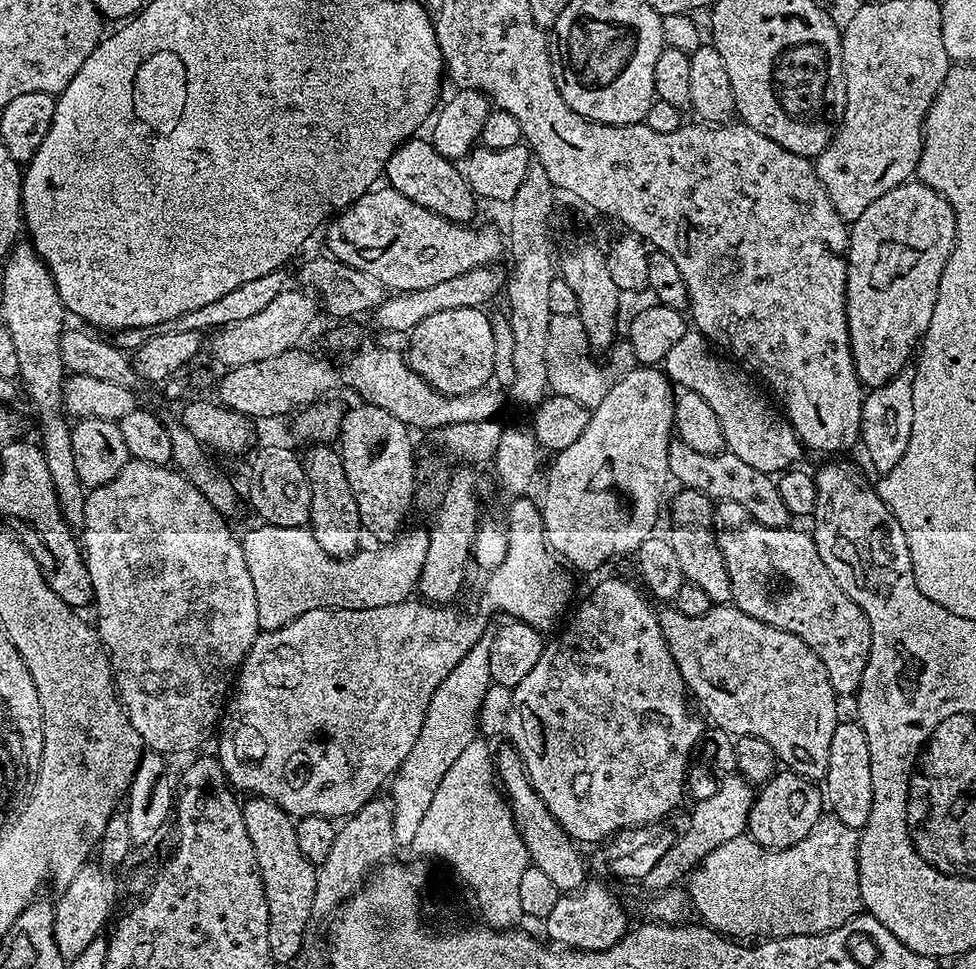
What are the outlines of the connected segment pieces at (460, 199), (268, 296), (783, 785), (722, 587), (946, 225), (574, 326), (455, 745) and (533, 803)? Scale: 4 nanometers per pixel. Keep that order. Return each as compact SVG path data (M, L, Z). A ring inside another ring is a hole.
M420 139L407 140L406 143L394 150L394 154L384 167L387 187L398 190L398 194L406 194L406 198L410 198L410 202L414 202L418 206L426 206L426 210L430 210L447 220L453 220L455 224L468 224L471 221L472 211L475 210L476 204L478 205L478 200L468 186L465 173L461 169L459 172L456 169L459 167L453 161L447 160L444 156L438 154L431 142L427 139Z
M283 271L262 274L262 278L253 278L251 282L245 282L243 286L234 286L234 290L229 290L225 296L208 303L206 306L198 306L197 309L190 310L170 322L162 322L158 326L119 329L115 333L114 343L117 348L131 354L138 350L138 346L142 346L142 342L150 342L150 338L154 338L158 334L170 334L171 332L208 334L217 328L225 328L234 322L242 322L245 318L251 318L254 314L259 314L268 303L274 302L274 298L278 298L278 294L282 294L286 290L284 275Z
M780 770L755 793L748 815L747 835L766 848L794 846L814 830L814 824L825 812L825 797L813 781L796 772Z
M681 487L679 491L680 493L670 500L672 520L676 523L670 533L670 539L674 546L674 554L678 554L678 563L682 566L685 581L701 587L712 600L713 605L731 604L730 574L726 570L724 555L718 543L718 532L712 529L714 501L693 488Z
M909 182L894 186L887 194L882 194L875 202L870 202L866 210L862 210L862 218L851 221L848 233L848 281L846 282L846 318L848 319L848 333L852 343L852 357L856 367L856 379L860 381L865 389L871 390L890 382L899 372L909 367L908 359L913 359L917 351L918 342L923 341L924 332L930 326L930 318L934 318L934 302L938 302L938 282L942 278L942 270L946 270L946 262L956 245L956 215L946 202L942 193L935 192L930 186L919 182Z
M570 314L553 315L550 318L550 334L546 338L546 366L548 367L548 387L557 396L574 398L589 410L596 408L610 390L614 373L603 368L594 357L594 349L588 343L586 330L580 317Z
M486 630L480 635L479 642L471 648L454 666L454 670L434 690L434 698L430 698L430 706L426 710L426 722L422 722L422 730L418 730L418 738L406 754L402 766L390 781L390 799L394 810L394 832L397 845L409 846L417 833L446 770L461 756L462 750L478 736L476 719L484 708L484 699L494 685L490 678L490 646L494 643L494 631Z
M505 746L505 748L498 749L497 747L494 752L494 761L495 779L511 809L513 822L516 823L516 828L525 843L529 861L538 870L542 870L548 875L561 893L575 892L589 879L584 858L576 849L579 848L577 841L573 840L568 831L556 821L554 814L550 814L546 802L542 802L542 798L534 790L534 786L526 774L526 766L515 748Z

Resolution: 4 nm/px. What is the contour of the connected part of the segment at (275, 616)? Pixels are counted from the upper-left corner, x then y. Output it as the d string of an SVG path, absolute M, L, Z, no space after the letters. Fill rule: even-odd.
M263 522L257 523L257 525L257 528L250 529L246 534L243 533L242 543L244 553L246 554L246 566L250 566L250 578L254 582L254 598L258 598L258 622L260 623L261 629L266 632L286 626L294 618L298 618L310 610L318 610L319 608L373 608L374 606L390 606L391 604L397 604L398 602L409 599L417 591L422 568L426 566L426 556L430 550L429 533L427 531L412 532L409 536L401 535L395 541L395 543L397 542L396 548L390 549L389 552L364 552L365 550L360 550L357 551L355 556L341 558L332 556L321 546L316 535L312 533L311 527L274 526L273 524L265 524Z

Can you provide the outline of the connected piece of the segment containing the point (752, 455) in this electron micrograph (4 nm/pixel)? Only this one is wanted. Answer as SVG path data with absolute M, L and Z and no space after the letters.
M687 330L682 334L682 338L666 353L662 371L673 385L706 398L714 414L718 414L718 422L722 422L727 451L738 454L738 458L754 466L754 470L780 474L799 461L796 459L802 453L800 437L792 429L787 415L752 385L753 377L743 367L721 355L700 332Z

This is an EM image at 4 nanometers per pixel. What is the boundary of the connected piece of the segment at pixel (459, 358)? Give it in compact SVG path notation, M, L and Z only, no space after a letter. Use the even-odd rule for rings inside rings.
M484 308L438 310L438 314L422 318L422 322L412 328L407 340L408 365L442 394L470 394L470 390L485 387L493 379L494 330L491 315Z

